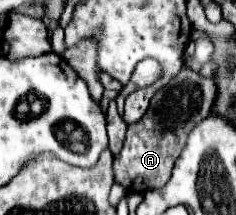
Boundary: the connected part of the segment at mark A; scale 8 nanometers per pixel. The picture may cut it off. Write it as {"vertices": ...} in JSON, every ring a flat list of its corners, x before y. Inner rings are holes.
{"vertices":[[194,72,192,98,186,92,186,86,184,82,180,82,180,78,174,78,172,82,168,82,152,98,146,114,138,122,128,126,124,148,114,158,114,178,124,186,126,192,148,192,148,190,166,186,166,182,172,176,172,166,180,156,180,150,186,142,188,132,200,118,212,112,212,106,216,102,216,90,218,90,218,84,214,78,204,80,200,78,200,74]]}

